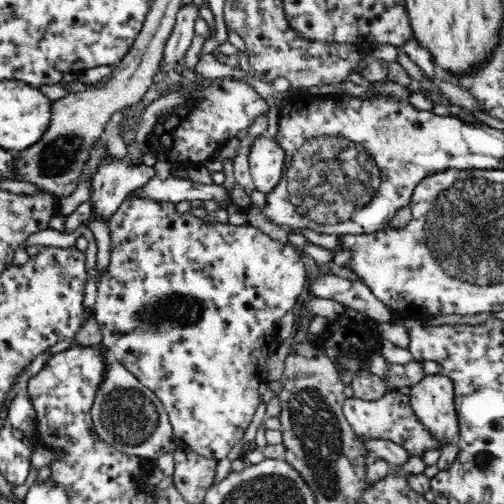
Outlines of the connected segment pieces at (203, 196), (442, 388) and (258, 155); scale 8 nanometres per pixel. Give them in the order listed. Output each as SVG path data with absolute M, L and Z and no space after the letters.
M165 159L157 160L154 165L156 174L140 188L134 189L131 194L137 198L151 198L156 202L184 202L192 201L198 204L204 200L216 200L233 204L230 193L215 183L202 184L193 182L182 175L177 175L170 168L170 162Z
M429 374L411 390L411 408L424 428L442 447L452 442L459 435L454 383L443 374Z
M268 134L258 136L250 148L249 169L259 192L270 194L285 170L285 152Z

